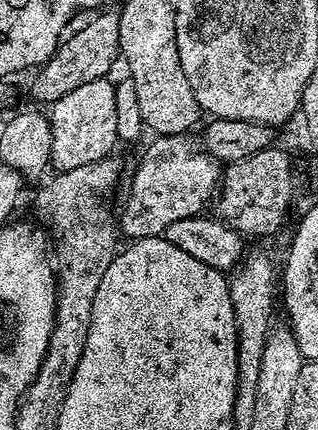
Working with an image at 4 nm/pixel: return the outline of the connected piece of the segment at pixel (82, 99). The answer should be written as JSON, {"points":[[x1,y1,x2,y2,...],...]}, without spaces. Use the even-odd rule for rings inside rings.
{"points":[[94,84,76,88,56,102,50,103,49,117,53,132,53,148,51,160,56,171,72,170,93,164,97,160,108,157,120,141,119,128,114,121,106,122,107,118,116,117,117,96,112,87,106,84]]}

